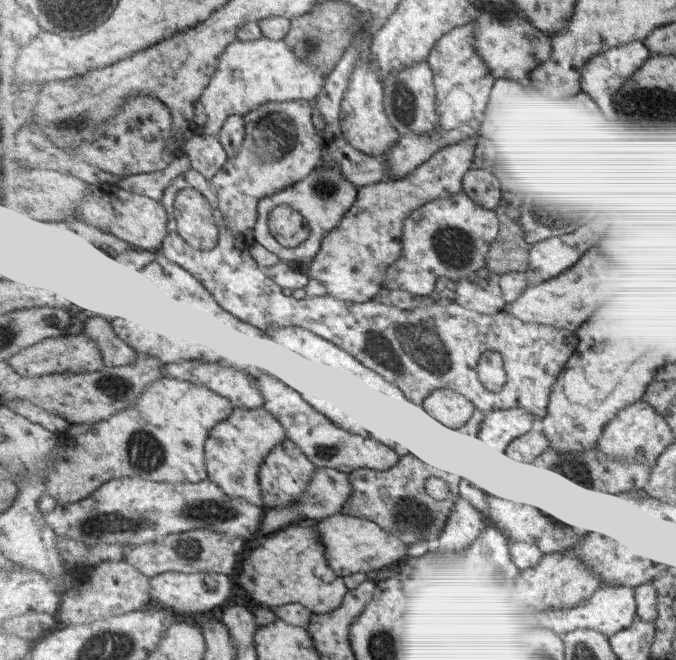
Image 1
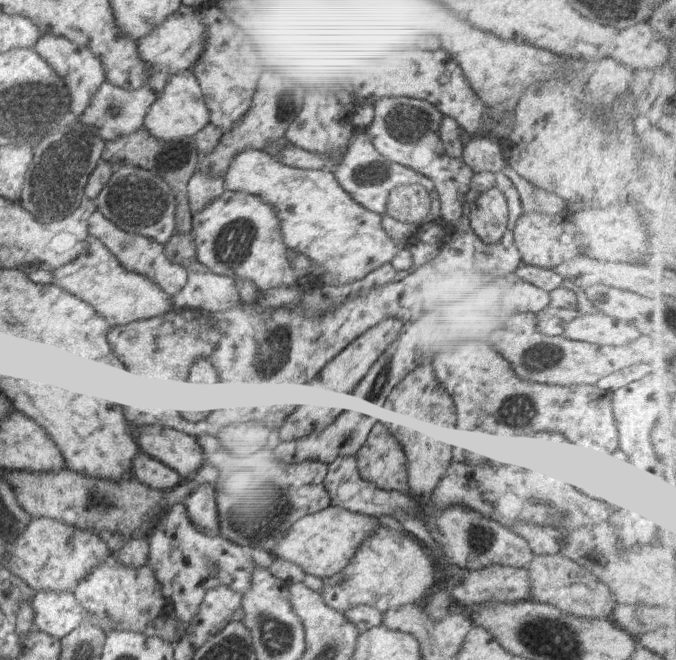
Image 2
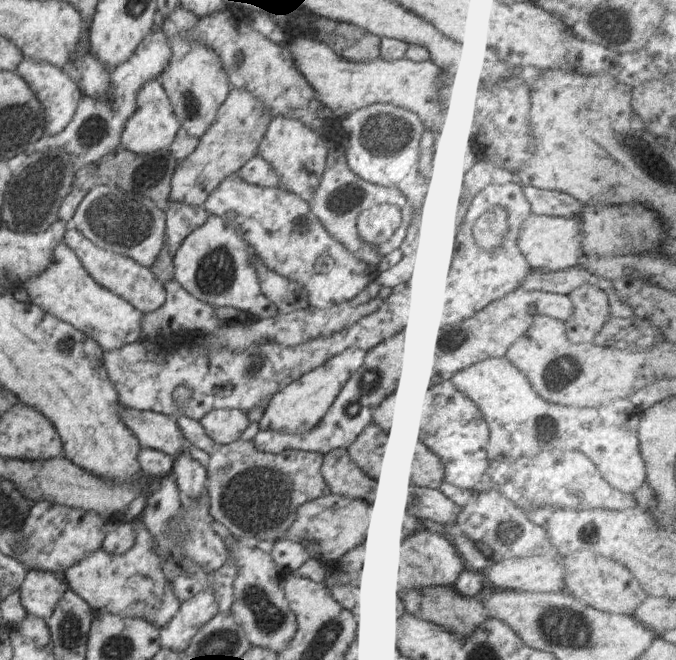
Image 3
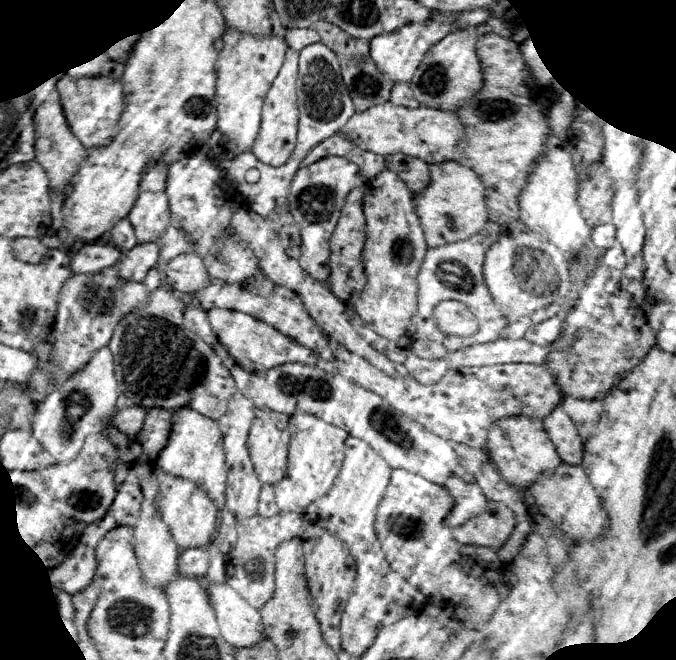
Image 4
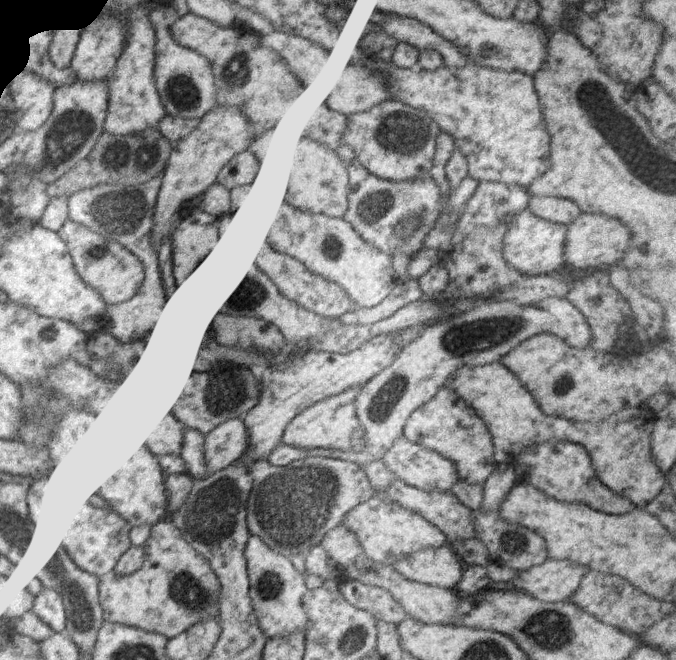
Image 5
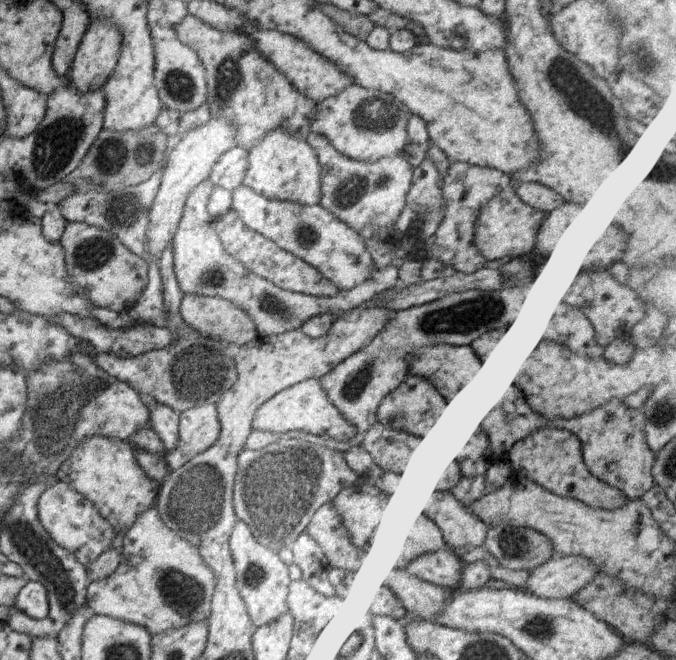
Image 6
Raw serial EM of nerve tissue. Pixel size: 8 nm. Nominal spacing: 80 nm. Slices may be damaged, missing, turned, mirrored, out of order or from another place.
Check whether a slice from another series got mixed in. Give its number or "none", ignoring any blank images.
none

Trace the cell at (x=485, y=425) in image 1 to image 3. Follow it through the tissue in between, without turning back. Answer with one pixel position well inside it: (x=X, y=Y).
(x=154, y=430)

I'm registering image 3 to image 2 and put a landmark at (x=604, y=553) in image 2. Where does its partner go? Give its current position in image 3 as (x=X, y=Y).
(x=627, y=546)

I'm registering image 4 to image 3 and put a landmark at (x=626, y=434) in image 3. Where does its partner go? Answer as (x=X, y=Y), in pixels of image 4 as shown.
(x=388, y=609)

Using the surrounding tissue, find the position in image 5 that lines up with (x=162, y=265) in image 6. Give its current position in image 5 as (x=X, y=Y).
(x=159, y=263)

